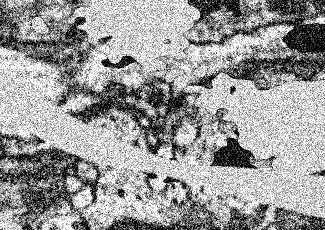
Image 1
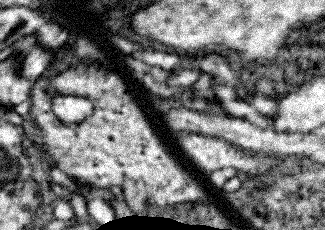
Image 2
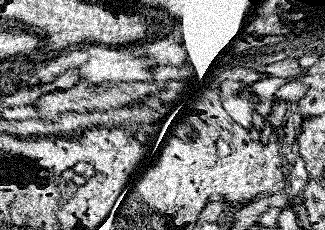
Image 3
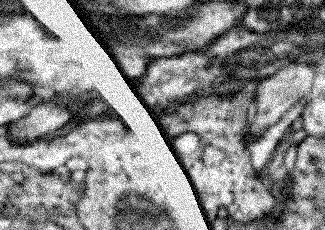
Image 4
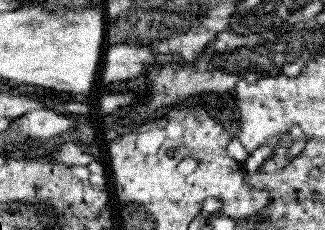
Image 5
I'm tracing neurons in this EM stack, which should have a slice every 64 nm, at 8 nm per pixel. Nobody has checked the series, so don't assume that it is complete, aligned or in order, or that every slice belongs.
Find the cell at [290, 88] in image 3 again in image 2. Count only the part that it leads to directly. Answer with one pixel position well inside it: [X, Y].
[10, 91]

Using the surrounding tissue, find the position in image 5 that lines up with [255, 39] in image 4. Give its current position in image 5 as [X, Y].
[236, 45]

